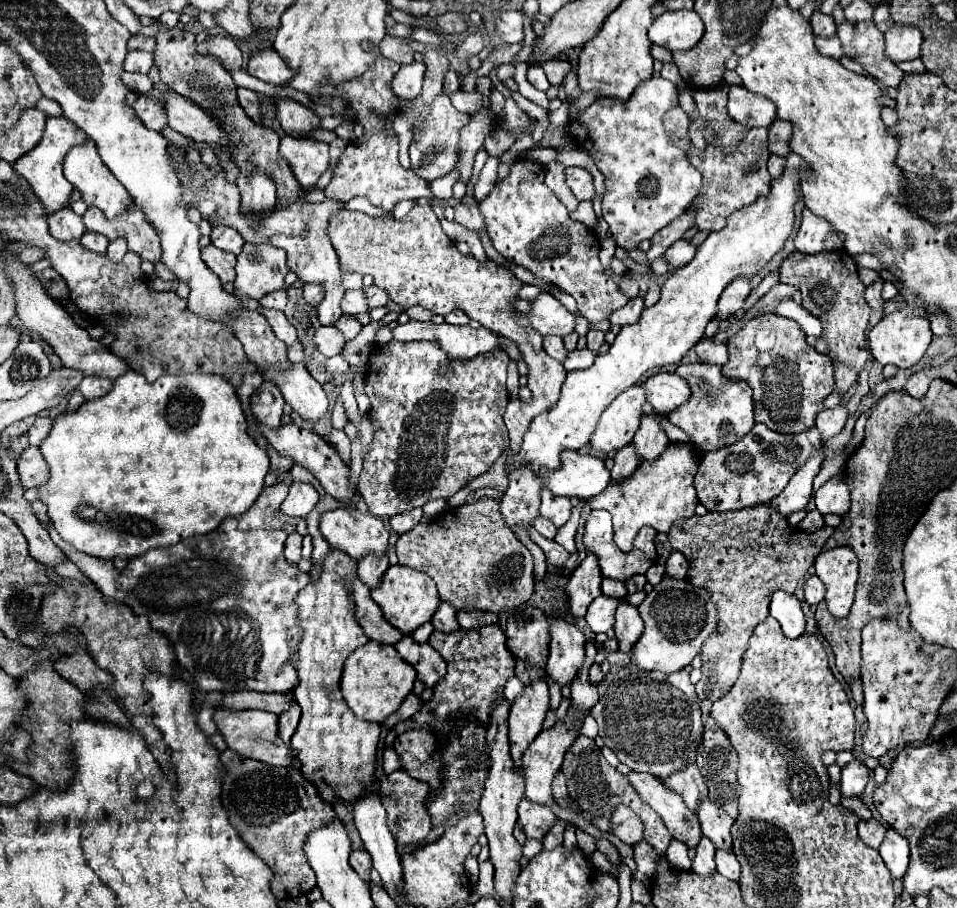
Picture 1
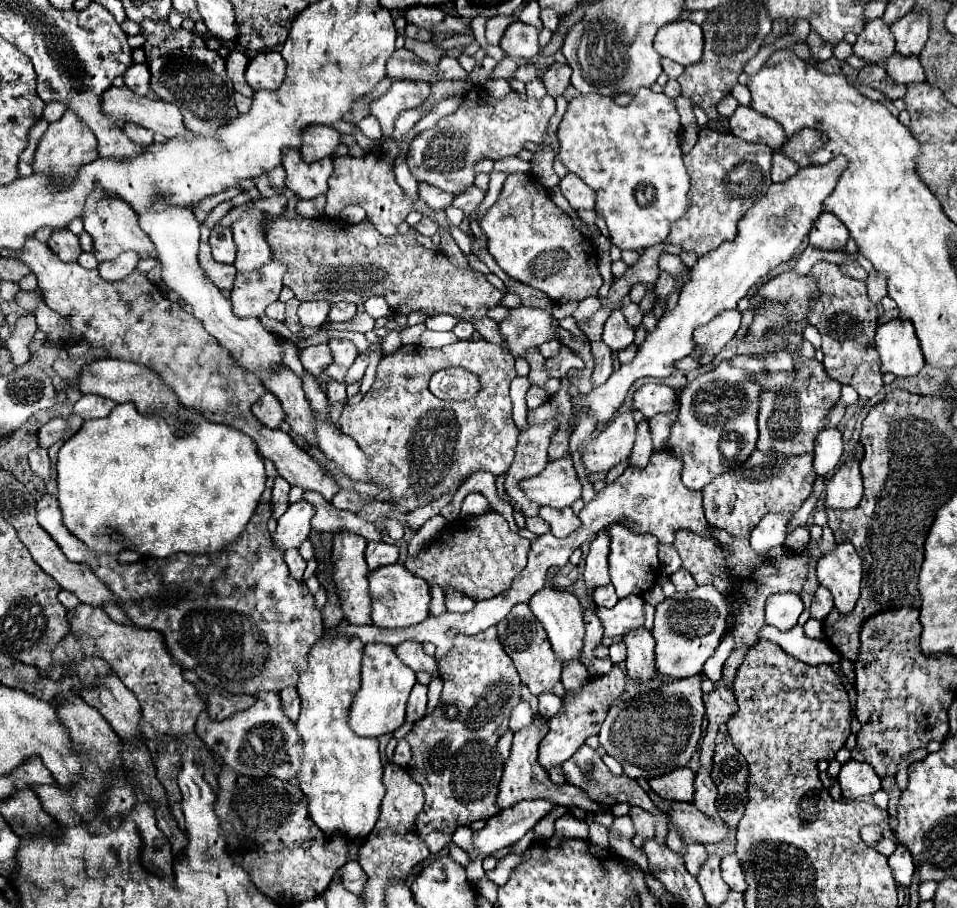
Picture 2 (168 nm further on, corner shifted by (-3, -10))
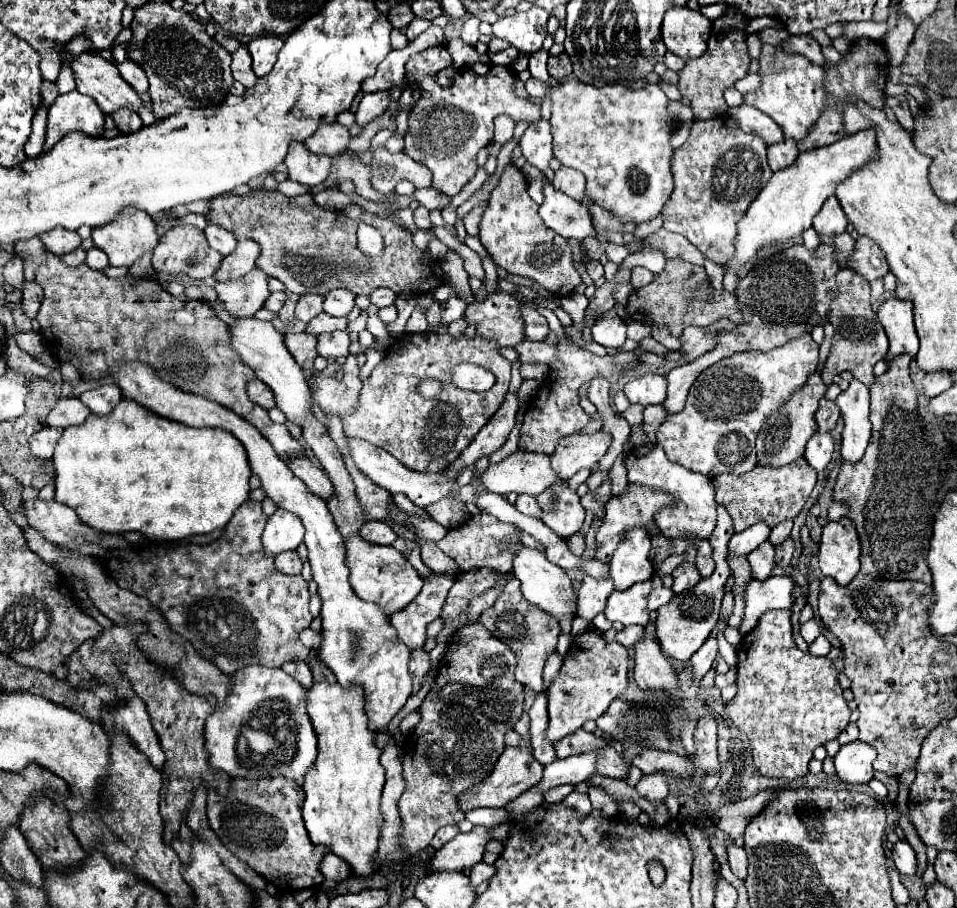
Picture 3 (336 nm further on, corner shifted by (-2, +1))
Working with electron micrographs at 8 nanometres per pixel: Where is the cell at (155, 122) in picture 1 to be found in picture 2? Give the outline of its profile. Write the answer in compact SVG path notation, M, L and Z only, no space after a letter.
M126 123L124 125L124 133L134 139L136 143L142 143L142 145L152 145L154 143L154 135L150 131L146 131L144 127L138 127L136 123Z

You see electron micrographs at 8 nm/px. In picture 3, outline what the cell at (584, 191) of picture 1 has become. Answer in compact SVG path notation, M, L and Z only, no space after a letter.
M561 166L553 176L553 186L573 200L581 202L585 198L585 176L581 176L581 172L577 170Z

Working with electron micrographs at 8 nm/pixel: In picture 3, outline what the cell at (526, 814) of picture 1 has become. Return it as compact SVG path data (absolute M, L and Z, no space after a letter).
M571 792L565 800L563 800L565 806L581 812L581 814L589 814L591 812L591 802L589 802L589 796L587 794L579 794L579 792Z

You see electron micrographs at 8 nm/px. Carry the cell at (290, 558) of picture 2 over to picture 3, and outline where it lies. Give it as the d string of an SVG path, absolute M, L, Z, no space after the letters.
M283 552L281 556L275 556L275 568L283 574L301 574L301 558L297 552Z

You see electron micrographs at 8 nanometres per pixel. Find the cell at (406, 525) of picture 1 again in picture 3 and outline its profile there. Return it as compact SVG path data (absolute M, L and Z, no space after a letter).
M507 392L505 402L501 404L501 408L497 410L497 414L493 416L493 420L489 420L489 424L485 424L485 428L481 428L481 432L475 436L475 440L469 444L469 448L465 448L461 452L461 456L453 462L453 466L447 468L449 476L457 476L457 472L469 464L475 464L483 454L493 454L495 450L499 450L509 432L515 426L515 414L519 410L519 396L517 392Z

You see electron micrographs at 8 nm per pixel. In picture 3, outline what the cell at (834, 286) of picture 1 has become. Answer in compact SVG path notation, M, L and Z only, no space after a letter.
M843 268L837 274L837 288L839 288L839 296L837 296L837 300L833 300L831 312L827 318L835 326L835 336L833 336L831 354L821 372L821 378L831 380L833 376L849 370L865 386L871 386L875 380L873 366L885 358L885 354L889 350L889 342L887 342L883 326L879 324L877 316L871 310L869 282L861 280L861 276L857 276L857 272L849 272L849 268Z

